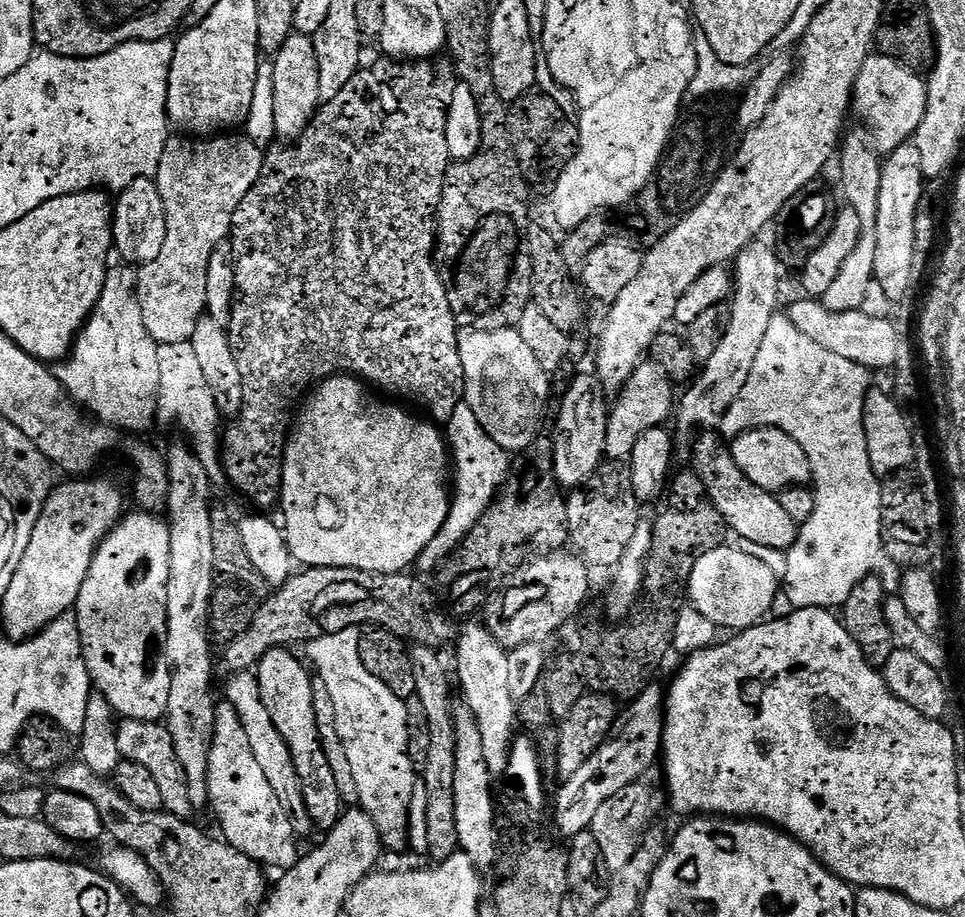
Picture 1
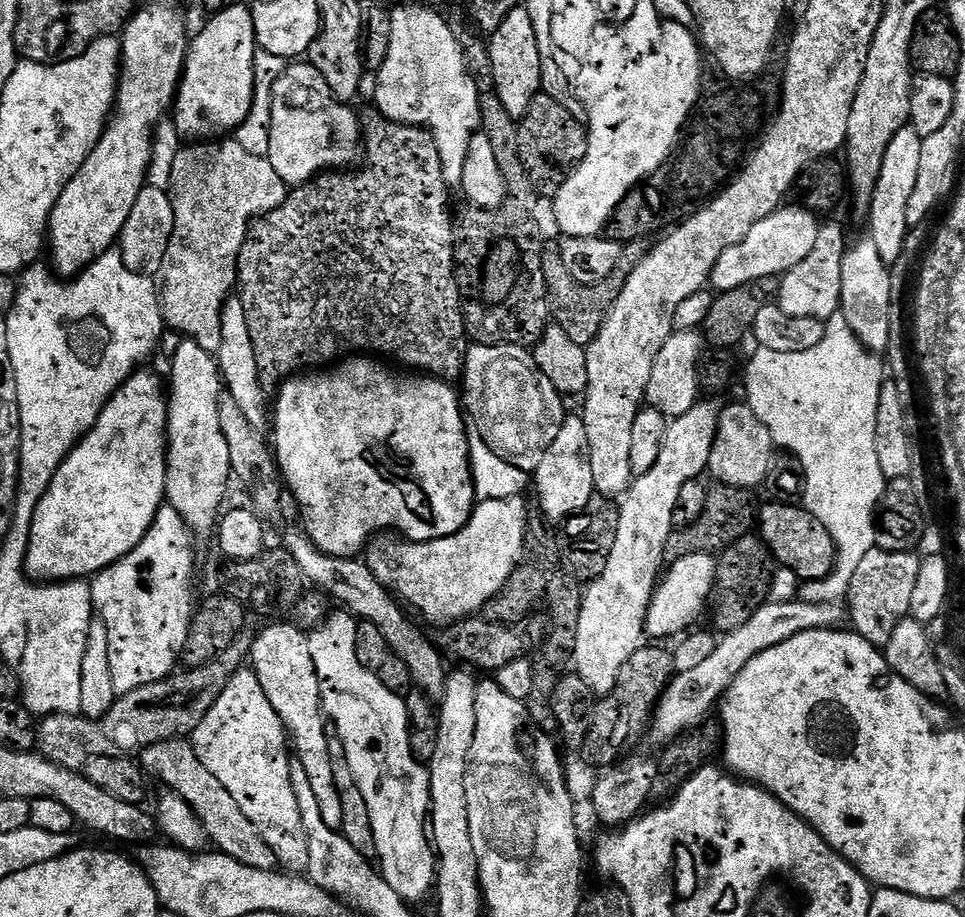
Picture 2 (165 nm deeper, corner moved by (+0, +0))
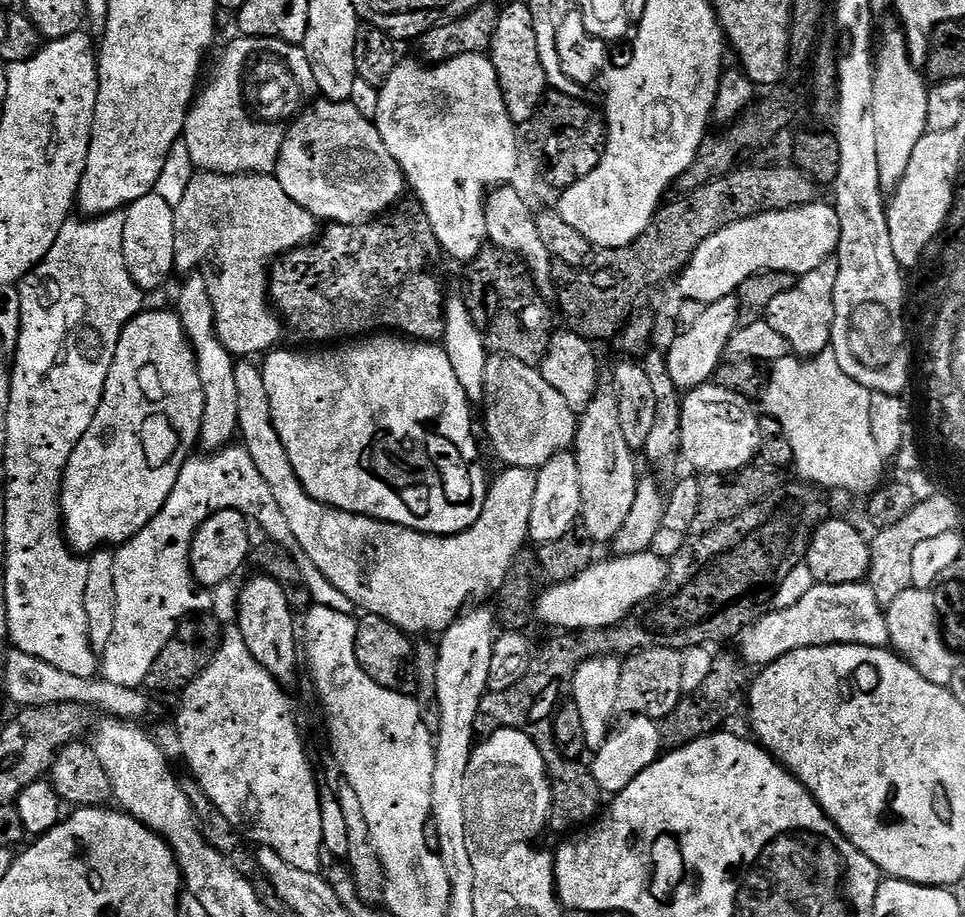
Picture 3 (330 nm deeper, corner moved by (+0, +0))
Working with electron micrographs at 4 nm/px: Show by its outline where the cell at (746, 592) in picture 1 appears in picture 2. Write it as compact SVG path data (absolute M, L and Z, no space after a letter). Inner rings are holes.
M691 552L681 560L671 561L672 569L663 573L656 591L652 593L652 603L648 605L646 632L649 637L679 637L686 630L683 628L694 623L703 612L705 615L706 605L713 595L716 583L716 565L717 561L706 552Z

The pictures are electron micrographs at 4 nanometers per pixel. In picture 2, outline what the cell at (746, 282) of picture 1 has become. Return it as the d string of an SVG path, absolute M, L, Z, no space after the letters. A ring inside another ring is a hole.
M697 402L690 410L686 410L686 414L675 417L669 423L666 438L662 438L662 450L658 453L658 462L654 462L654 466L650 466L646 474L635 477L631 488L619 501L616 541L608 555L606 570L602 570L597 580L591 581L583 589L576 631L574 672L586 682L586 686L594 694L612 692L616 685L616 678L622 666L626 664L626 658L630 658L630 654L634 654L645 643L648 605L652 603L652 593L656 591L658 577L662 572L660 563L665 563L666 560L664 547L668 541L668 535L674 530L672 519L678 494L682 491L682 486L686 486L686 482L699 480L708 472L710 450L714 446L714 438L720 421L720 408L717 405L704 403ZM596 662L602 662L602 670L597 670Z

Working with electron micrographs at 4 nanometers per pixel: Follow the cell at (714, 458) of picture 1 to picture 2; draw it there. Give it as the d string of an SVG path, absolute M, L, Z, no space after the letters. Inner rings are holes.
M784 502L788 504L768 504L759 509L758 512L758 535L764 541L764 545L771 550L775 563L782 568L794 570L794 574L801 580L810 580L817 582L824 580L832 572L835 566L836 550L834 539L830 536L830 530L814 518L807 509L796 502Z

